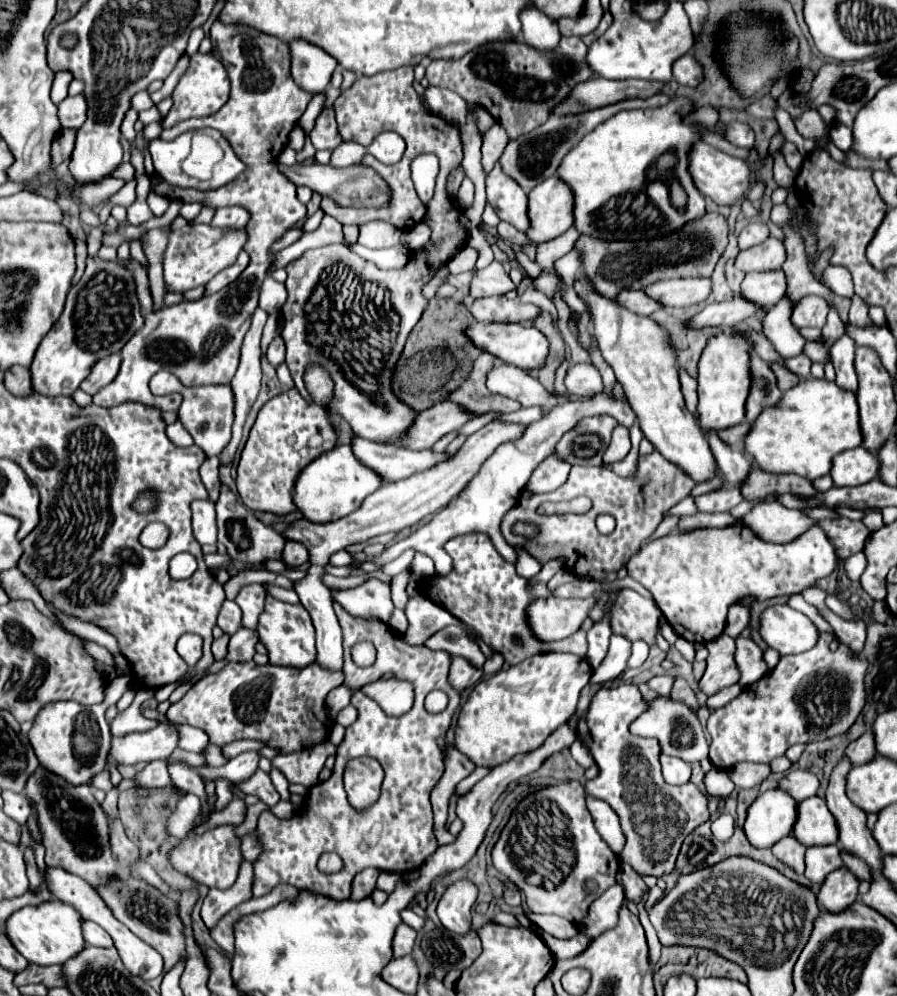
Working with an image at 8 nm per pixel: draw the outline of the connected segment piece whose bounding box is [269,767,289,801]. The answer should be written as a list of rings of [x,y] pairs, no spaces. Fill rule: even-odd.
[[[271,767],[271,773],[269,775],[271,775],[271,781],[273,781],[275,789],[279,791],[281,799],[289,801],[289,781],[287,781],[287,777],[277,767]]]

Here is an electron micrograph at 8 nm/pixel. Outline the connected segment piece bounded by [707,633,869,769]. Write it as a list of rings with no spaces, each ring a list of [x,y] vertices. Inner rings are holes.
[[[819,633],[819,641],[813,649],[781,657],[777,667],[761,677],[761,681],[745,687],[731,703],[711,713],[707,721],[707,733],[711,737],[709,759],[717,769],[731,769],[737,761],[771,763],[771,759],[781,757],[789,745],[825,741],[849,731],[865,705],[865,673],[869,669],[869,661],[841,641],[839,649],[831,651],[829,643],[833,639],[835,637],[831,633]]]

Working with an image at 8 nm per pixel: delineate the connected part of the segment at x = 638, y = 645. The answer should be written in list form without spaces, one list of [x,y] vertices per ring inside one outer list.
[[[635,641],[629,657],[629,667],[641,667],[647,655],[649,655],[649,645],[645,645],[645,641]]]

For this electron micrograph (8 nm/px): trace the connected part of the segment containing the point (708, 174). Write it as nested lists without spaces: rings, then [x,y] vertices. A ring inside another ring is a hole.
[[[697,141],[693,143],[693,149],[689,151],[689,173],[693,177],[693,183],[697,185],[697,189],[705,195],[711,197],[715,203],[719,205],[733,205],[737,203],[749,185],[749,169],[747,163],[743,159],[731,157],[711,145],[707,145],[705,141]]]

